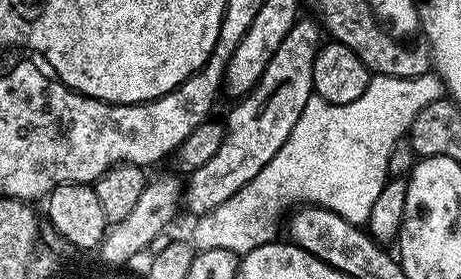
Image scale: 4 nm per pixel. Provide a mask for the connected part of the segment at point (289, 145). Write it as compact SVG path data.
M428 72L416 78L394 78L393 76L374 75L371 83L353 100L353 104L329 104L325 100L312 96L309 104L305 104L305 112L301 112L301 120L289 132L289 140L281 144L277 156L241 188L225 204L217 204L207 214L200 214L194 219L195 227L189 235L190 241L199 250L212 250L213 248L225 248L237 255L245 255L253 248L263 246L267 242L276 241L278 230L281 230L281 222L277 216L285 211L291 212L300 204L308 206L320 206L337 212L349 224L363 226L369 220L369 212L373 212L373 203L381 188L388 180L389 154L397 140L404 137L410 131L415 115L414 110L425 108L425 104L433 104L433 100L444 97L445 87L438 73Z

